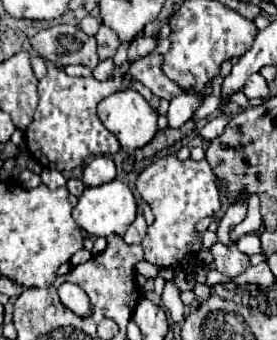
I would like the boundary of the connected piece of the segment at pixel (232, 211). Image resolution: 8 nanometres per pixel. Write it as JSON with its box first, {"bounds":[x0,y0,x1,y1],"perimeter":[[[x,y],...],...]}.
{"bounds":[218,192,248,244],"perimeter":[[[240,192],[238,198],[236,198],[236,202],[228,206],[224,218],[220,220],[220,226],[218,226],[218,240],[220,240],[222,244],[232,244],[228,232],[230,232],[232,226],[240,224],[240,222],[246,218],[246,212],[248,212],[248,194],[246,194],[246,192]]]}

